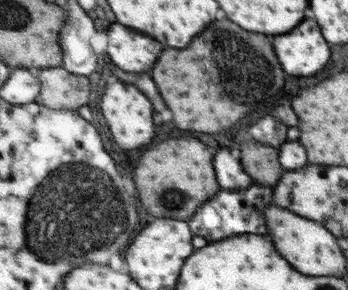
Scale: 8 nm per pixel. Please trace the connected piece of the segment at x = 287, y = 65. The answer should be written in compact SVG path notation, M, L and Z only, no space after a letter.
M308 18L298 30L278 36L274 46L284 70L294 76L312 76L320 72L332 56L330 44L322 36L316 18Z

